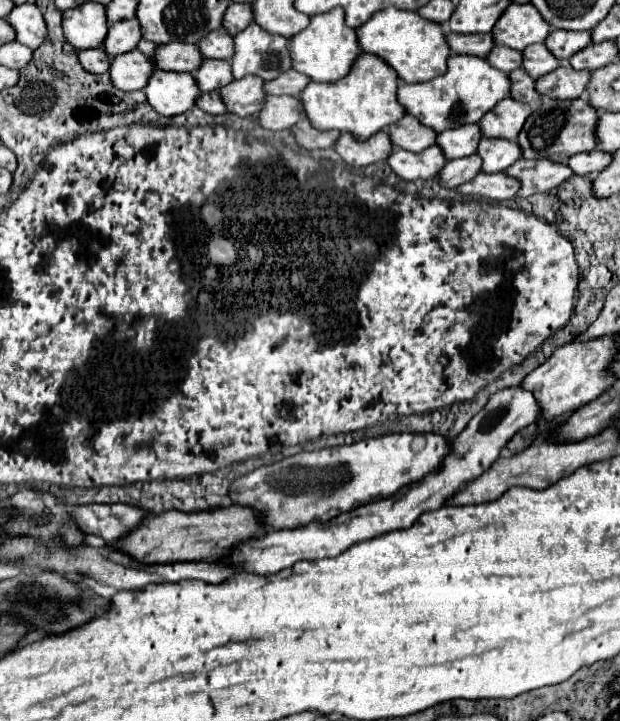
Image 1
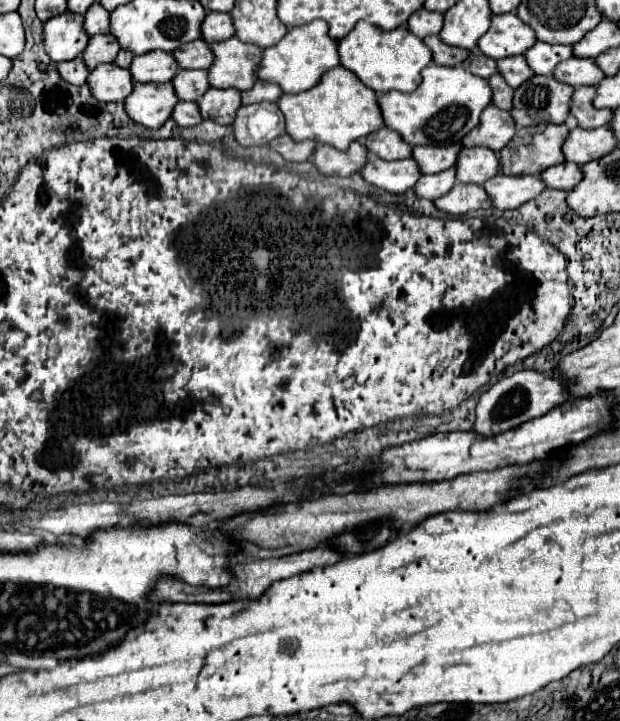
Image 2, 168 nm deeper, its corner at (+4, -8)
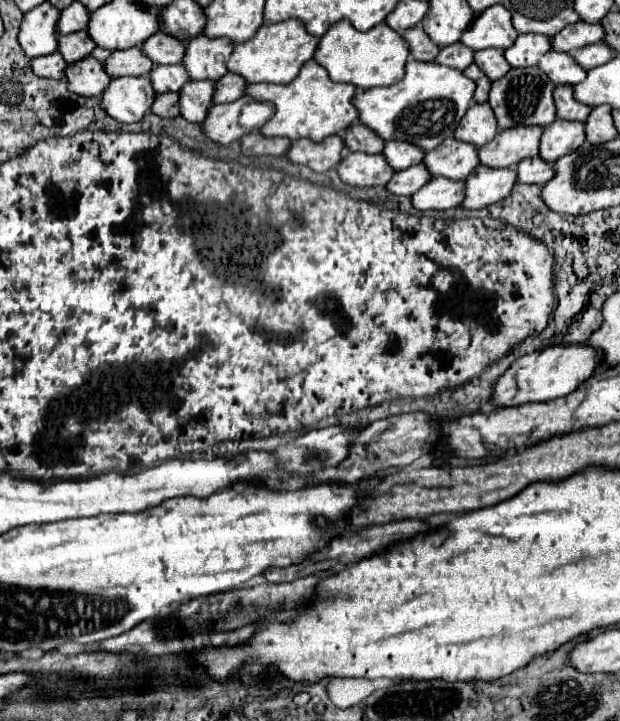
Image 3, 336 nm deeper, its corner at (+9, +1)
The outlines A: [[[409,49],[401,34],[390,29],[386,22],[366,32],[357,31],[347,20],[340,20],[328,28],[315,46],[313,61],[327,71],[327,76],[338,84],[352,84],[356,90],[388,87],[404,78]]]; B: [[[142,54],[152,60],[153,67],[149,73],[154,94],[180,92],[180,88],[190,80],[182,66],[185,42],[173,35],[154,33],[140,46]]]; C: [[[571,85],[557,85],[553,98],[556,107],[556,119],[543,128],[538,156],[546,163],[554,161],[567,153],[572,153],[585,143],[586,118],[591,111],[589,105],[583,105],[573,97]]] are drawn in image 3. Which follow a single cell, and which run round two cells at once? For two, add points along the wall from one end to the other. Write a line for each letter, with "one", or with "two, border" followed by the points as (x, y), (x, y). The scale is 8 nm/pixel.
A: one
B: two, border (153, 64), (167, 64), (180, 64)
C: two, border (556, 118), (578, 120), (583, 123)

